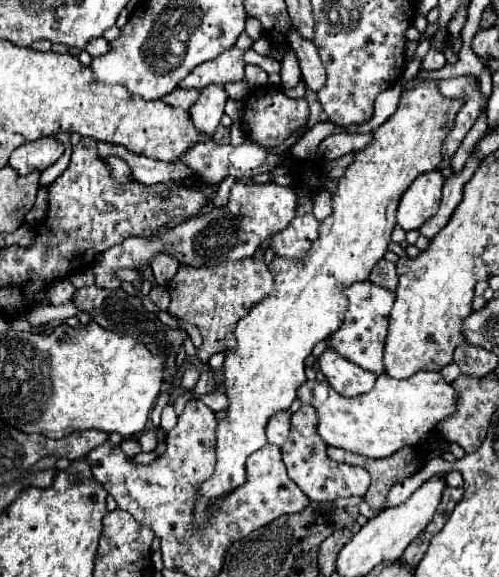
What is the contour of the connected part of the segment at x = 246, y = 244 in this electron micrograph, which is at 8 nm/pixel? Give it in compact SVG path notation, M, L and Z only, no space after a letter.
M235 183L229 193L229 203L223 207L213 207L207 215L191 217L177 227L165 231L163 235L147 235L147 237L129 237L123 243L107 249L107 253L99 255L93 273L95 285L103 289L119 289L121 281L117 279L119 269L137 269L141 265L151 265L151 259L157 253L173 255L181 265L191 265L195 269L217 269L227 261L249 259L267 239L269 235L285 229L289 221L295 217L297 193L291 187L281 187L277 183Z

